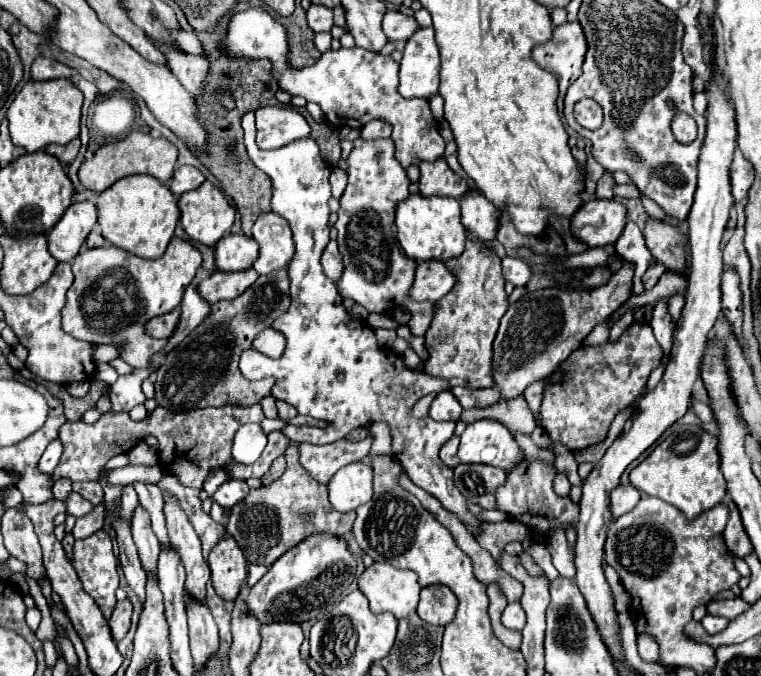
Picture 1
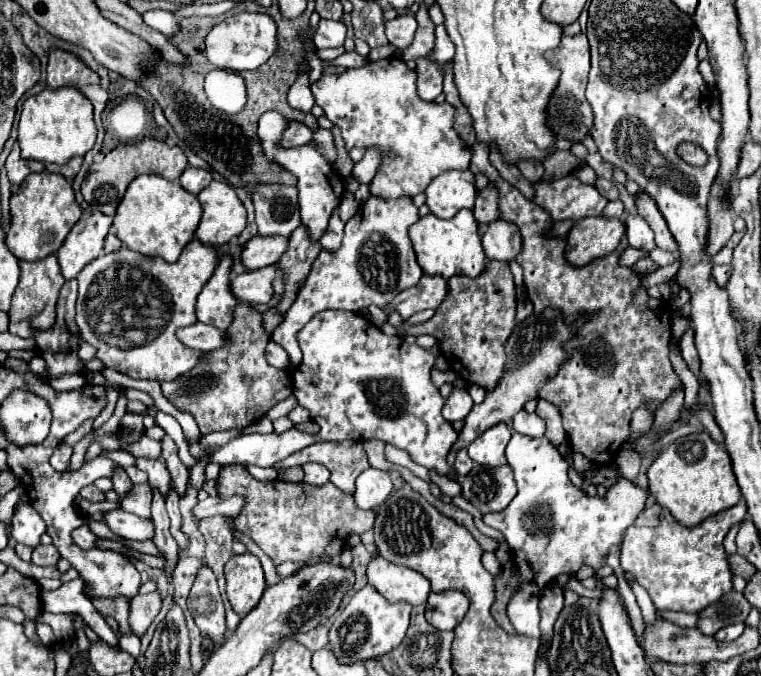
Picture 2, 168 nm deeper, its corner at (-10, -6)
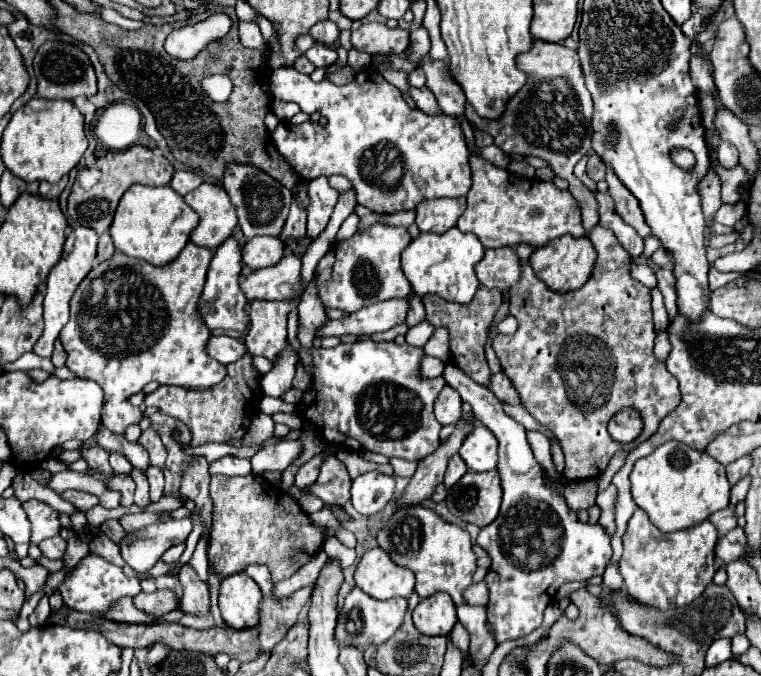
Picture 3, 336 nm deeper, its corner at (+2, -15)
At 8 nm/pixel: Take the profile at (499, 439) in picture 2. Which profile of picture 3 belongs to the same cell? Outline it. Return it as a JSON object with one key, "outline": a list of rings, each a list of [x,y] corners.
{"outline":[[[477,424],[467,434],[459,454],[473,472],[493,470],[497,464],[497,438],[483,424]]]}

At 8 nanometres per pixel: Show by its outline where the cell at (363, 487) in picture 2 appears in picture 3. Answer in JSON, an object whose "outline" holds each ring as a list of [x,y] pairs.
{"outline":[[[377,470],[365,472],[353,480],[351,486],[351,502],[359,514],[371,516],[385,508],[385,504],[393,498],[395,480],[393,476],[381,474]]]}

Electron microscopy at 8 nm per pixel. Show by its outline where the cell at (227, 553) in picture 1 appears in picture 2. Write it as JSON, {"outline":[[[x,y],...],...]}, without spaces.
{"outline":[[[251,553],[233,555],[225,563],[225,577],[227,599],[233,605],[233,611],[239,615],[249,613],[265,591],[265,575],[259,559]]]}

